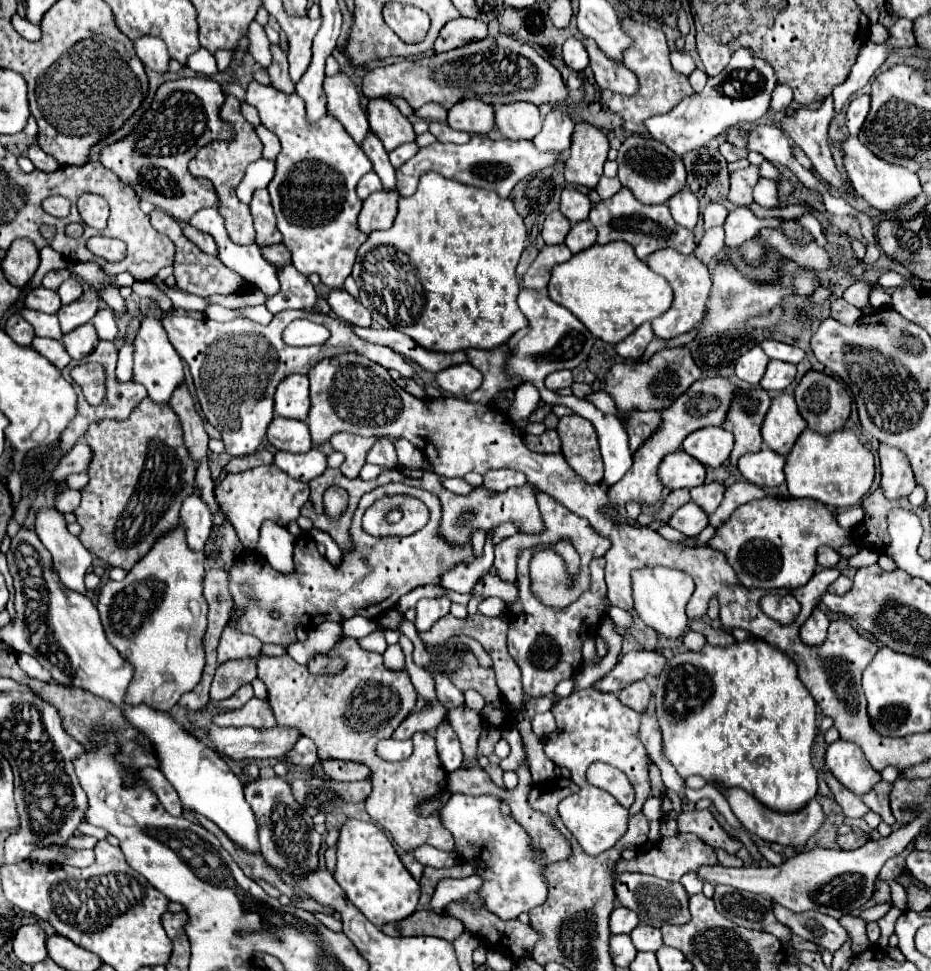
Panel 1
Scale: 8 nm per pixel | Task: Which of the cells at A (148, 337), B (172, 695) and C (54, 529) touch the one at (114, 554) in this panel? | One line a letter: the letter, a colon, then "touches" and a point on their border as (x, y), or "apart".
A: touches (156, 402)
B: touches (152, 546)
C: touches (84, 546)

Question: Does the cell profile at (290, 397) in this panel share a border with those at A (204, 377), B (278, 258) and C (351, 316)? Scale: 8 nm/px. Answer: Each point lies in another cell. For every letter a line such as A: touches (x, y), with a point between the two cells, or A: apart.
A: touches (278, 385)
B: apart
C: apart

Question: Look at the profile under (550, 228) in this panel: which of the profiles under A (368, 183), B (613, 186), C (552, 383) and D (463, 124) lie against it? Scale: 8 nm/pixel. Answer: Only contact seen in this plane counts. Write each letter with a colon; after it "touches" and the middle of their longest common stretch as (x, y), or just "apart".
A: apart
B: apart
C: apart
D: apart

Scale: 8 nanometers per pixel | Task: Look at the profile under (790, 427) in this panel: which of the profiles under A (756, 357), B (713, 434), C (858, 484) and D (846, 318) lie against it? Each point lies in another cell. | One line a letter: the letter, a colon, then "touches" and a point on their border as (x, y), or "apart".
A: apart
B: apart
C: touches (796, 439)
D: apart

